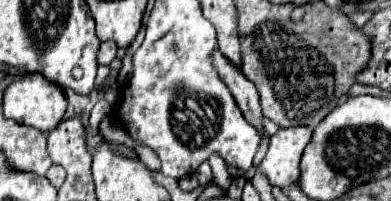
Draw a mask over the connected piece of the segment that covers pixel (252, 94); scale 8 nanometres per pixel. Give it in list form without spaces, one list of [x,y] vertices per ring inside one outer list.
[[[220,51],[214,53],[214,67],[216,67],[220,79],[226,83],[226,87],[234,95],[244,119],[248,119],[248,123],[252,123],[262,135],[262,143],[260,143],[260,147],[256,151],[256,157],[254,157],[254,167],[258,167],[260,161],[264,159],[266,151],[268,151],[268,137],[270,137],[262,127],[262,109],[260,109],[258,91],[256,91],[254,83],[248,81],[244,77],[244,73],[238,67],[234,67]]]

